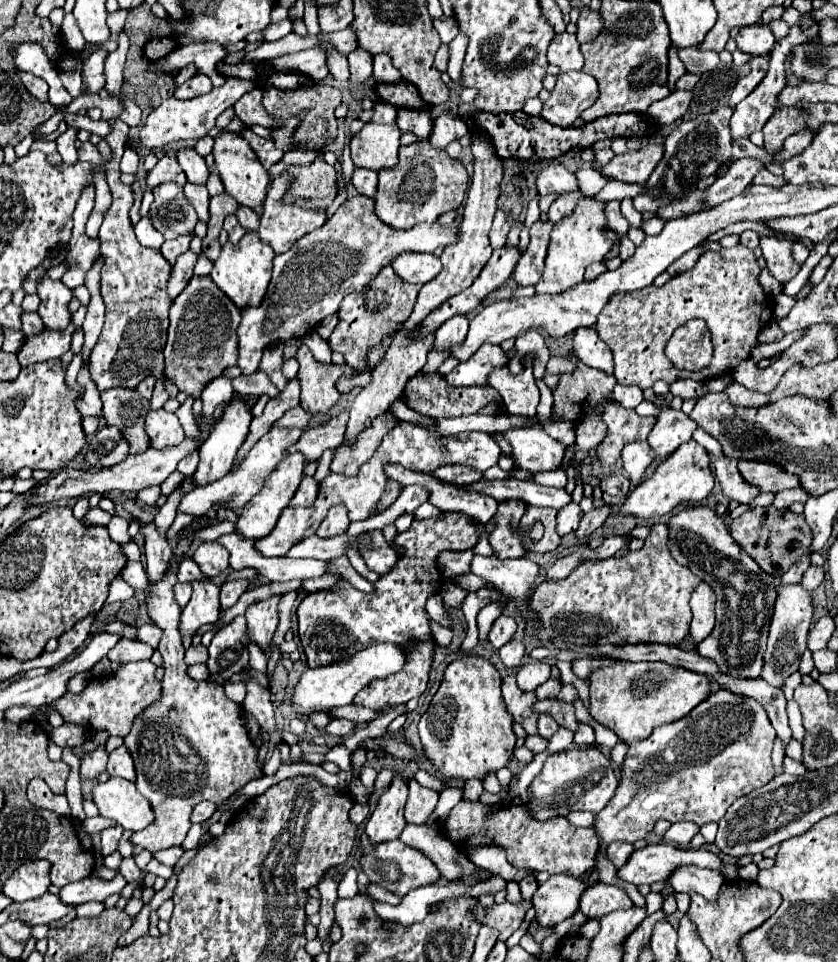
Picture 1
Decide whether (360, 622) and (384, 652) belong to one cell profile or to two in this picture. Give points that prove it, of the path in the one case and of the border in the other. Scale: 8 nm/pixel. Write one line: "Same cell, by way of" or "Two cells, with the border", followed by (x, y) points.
Two cells, with the border (350, 653), (361, 651), (379, 642), (406, 645), (409, 659), (405, 660), (405, 667), (402, 671), (388, 675), (385, 679), (378, 679)

